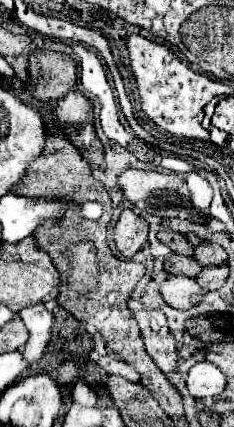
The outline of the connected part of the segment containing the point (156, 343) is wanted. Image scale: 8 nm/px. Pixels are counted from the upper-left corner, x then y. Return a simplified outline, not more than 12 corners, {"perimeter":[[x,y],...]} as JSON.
{"perimeter":[[138,311],[146,351],[164,373],[180,355],[162,311]]}

